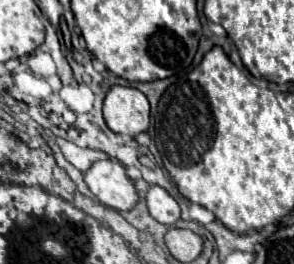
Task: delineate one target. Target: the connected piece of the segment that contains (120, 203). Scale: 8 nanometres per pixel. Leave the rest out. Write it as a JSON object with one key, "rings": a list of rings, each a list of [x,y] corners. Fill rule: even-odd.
{"rings":[[[99,160],[85,172],[85,184],[93,196],[119,212],[129,210],[137,202],[137,192],[117,160]]]}

